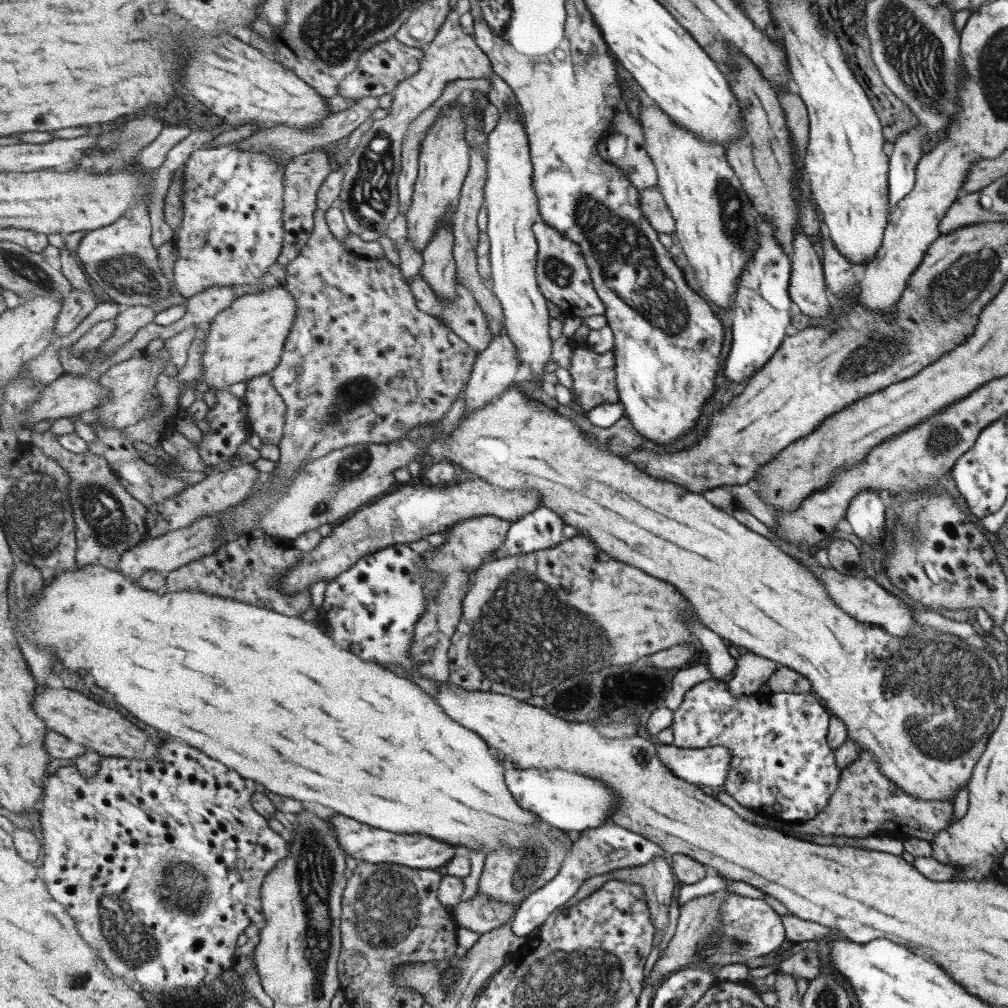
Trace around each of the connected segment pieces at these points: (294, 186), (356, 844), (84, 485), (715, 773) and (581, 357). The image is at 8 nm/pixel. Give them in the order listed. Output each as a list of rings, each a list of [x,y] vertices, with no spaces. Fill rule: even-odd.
[[[319,150],[294,156],[286,166],[284,224],[287,233],[284,249],[278,258],[278,262],[282,265],[289,265],[293,259],[301,254],[302,248],[305,248],[315,228],[316,211],[318,210],[317,192],[319,192],[323,180],[335,169],[331,153],[331,150]]]
[[[347,816],[335,818],[336,836],[340,845],[349,855],[356,860],[367,860],[367,862],[397,863],[411,868],[429,870],[441,868],[449,864],[458,854],[462,853],[461,847],[446,842],[433,840],[431,836],[399,836],[395,832],[387,832],[369,824],[359,824],[359,820],[351,820]],[[357,854],[357,856],[355,856]]]
[[[49,430],[32,433],[31,442],[67,469],[72,478],[70,495],[78,525],[78,566],[102,564],[107,568],[119,569],[125,552],[139,546],[147,538],[148,508],[119,482],[104,456],[90,451],[81,454],[69,452],[59,444],[58,436]]]
[[[656,744],[655,755],[671,775],[697,788],[720,786],[731,768],[731,755],[723,746],[687,749]]]
[[[570,338],[568,340],[573,349],[572,365],[568,372],[574,380],[572,392],[574,392],[575,401],[583,407],[585,412],[599,404],[619,402],[617,374],[614,372],[614,352],[608,350],[603,354],[596,354],[588,345],[580,347],[575,341],[571,342]]]

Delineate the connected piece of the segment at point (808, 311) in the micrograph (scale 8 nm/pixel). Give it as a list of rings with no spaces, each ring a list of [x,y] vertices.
[[[799,227],[790,254],[787,296],[799,311],[811,318],[829,318],[831,297],[827,293],[820,256]]]

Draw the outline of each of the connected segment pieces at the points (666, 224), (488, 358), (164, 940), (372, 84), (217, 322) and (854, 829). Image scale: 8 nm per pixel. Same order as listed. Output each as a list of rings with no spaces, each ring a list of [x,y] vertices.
[[[657,186],[640,190],[639,201],[641,201],[643,215],[655,232],[671,234],[674,231],[673,217]]]
[[[509,334],[495,336],[484,351],[478,354],[478,360],[474,364],[474,370],[465,391],[465,411],[463,415],[473,414],[475,410],[483,410],[489,402],[498,398],[507,391],[515,382],[515,374],[519,370],[520,358],[518,350]]]
[[[157,737],[159,753],[162,753],[161,760],[127,760],[121,756],[111,756],[111,758],[102,758],[101,770],[97,776],[93,778],[85,778],[81,776],[77,766],[65,766],[64,768],[58,768],[57,772],[51,774],[47,782],[47,796],[41,802],[40,808],[40,823],[42,826],[41,835],[44,837],[44,861],[41,866],[41,870],[44,874],[44,880],[46,880],[47,887],[50,890],[50,894],[55,898],[55,901],[61,903],[67,912],[78,923],[79,932],[82,933],[82,937],[99,953],[103,962],[117,975],[127,978],[127,980],[137,980],[139,984],[143,984],[143,989],[154,994],[160,994],[168,990],[175,990],[175,988],[199,988],[203,985],[211,984],[214,980],[221,979],[223,975],[229,969],[233,969],[237,957],[235,956],[235,948],[237,948],[237,938],[239,934],[243,934],[245,928],[249,928],[249,924],[255,924],[260,929],[266,925],[266,913],[263,908],[263,884],[267,882],[269,874],[290,855],[290,840],[285,840],[279,833],[274,832],[269,828],[269,822],[267,818],[257,812],[253,803],[253,796],[256,794],[257,784],[255,780],[249,780],[243,777],[241,773],[236,772],[234,769],[229,769],[223,762],[215,760],[213,757],[207,756],[206,753],[199,751],[199,749],[191,747],[191,745],[180,744],[179,742],[173,742],[171,738],[160,739]]]
[[[393,36],[385,42],[373,45],[368,51],[365,51],[365,54],[361,55],[358,68],[342,81],[338,94],[354,101],[365,97],[378,98],[383,94],[391,95],[401,81],[415,76],[421,70],[420,62],[424,56],[423,48],[407,46]]]
[[[283,286],[236,299],[212,320],[203,340],[206,346],[202,356],[204,382],[210,389],[229,389],[235,382],[271,374],[281,362],[297,315],[295,298]]]
[[[861,751],[857,752],[857,759],[851,762],[851,765],[841,770],[836,790],[827,801],[827,806],[813,819],[794,827],[798,833],[815,836],[867,837],[867,834],[875,830],[885,830],[887,824],[887,828],[903,826],[903,830],[907,828],[907,832],[919,832],[918,838],[927,832],[927,838],[923,840],[929,843],[935,834],[951,823],[951,815],[953,802],[921,800],[907,796],[879,774],[877,764],[869,752]]]

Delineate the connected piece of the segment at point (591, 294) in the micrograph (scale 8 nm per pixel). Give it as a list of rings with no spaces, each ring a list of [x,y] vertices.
[[[545,220],[534,224],[534,233],[538,237],[538,282],[547,301],[559,307],[566,319],[604,316],[604,305],[592,288],[587,259],[579,244]]]

